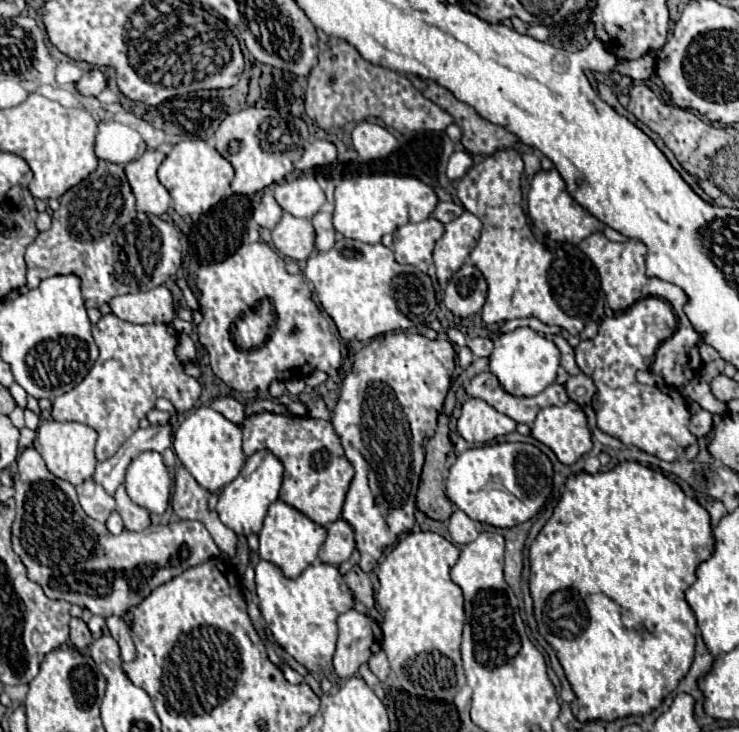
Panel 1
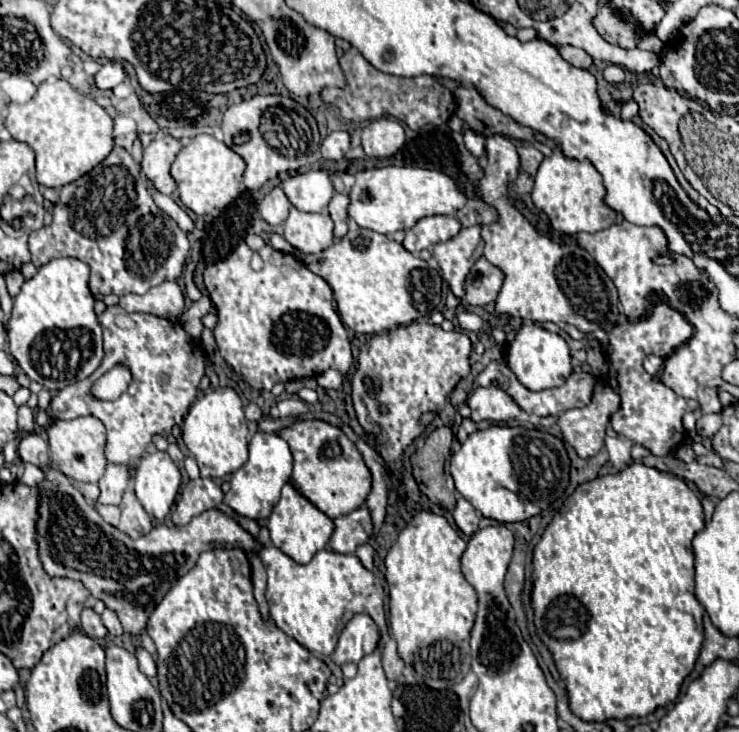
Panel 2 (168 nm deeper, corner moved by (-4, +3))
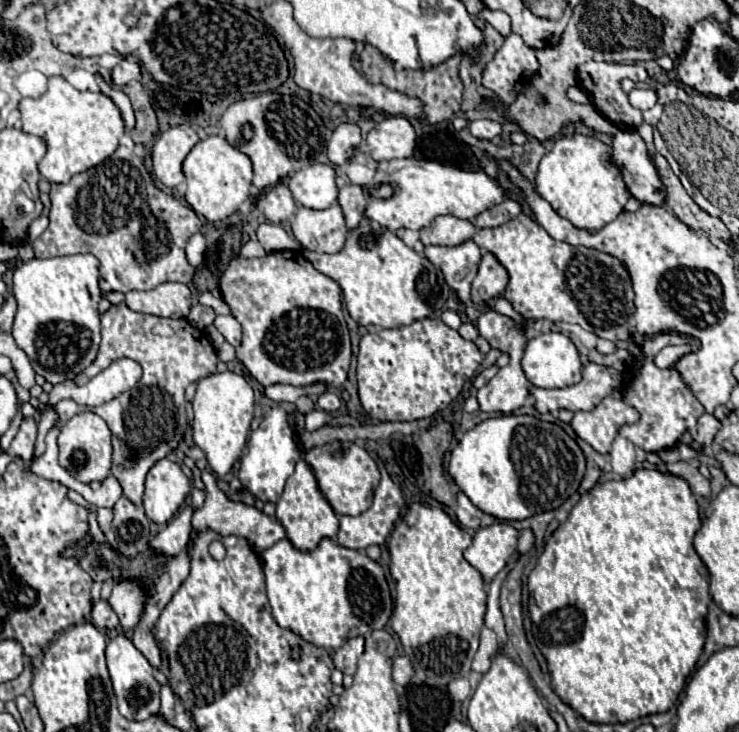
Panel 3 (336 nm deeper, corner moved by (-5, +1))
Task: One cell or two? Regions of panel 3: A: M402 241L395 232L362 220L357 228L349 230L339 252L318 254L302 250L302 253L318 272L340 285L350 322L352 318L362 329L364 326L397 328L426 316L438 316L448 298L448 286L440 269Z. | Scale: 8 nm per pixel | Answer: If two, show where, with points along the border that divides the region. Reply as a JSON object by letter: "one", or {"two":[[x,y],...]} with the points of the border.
{"A":"one"}

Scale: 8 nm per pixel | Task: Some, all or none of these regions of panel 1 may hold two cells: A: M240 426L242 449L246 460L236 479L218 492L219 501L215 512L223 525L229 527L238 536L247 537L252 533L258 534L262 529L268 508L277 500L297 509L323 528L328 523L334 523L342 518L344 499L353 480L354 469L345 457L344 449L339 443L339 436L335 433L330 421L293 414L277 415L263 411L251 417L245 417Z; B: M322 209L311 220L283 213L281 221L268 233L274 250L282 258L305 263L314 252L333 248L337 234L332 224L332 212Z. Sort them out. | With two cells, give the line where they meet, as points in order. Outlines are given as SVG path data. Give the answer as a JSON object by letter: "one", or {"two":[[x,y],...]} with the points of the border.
{"A":{"two":[[246,458],[258,450],[266,449],[280,461],[283,472],[277,494],[278,499]]},"B":{"two":[[311,220],[313,242],[317,250]]}}

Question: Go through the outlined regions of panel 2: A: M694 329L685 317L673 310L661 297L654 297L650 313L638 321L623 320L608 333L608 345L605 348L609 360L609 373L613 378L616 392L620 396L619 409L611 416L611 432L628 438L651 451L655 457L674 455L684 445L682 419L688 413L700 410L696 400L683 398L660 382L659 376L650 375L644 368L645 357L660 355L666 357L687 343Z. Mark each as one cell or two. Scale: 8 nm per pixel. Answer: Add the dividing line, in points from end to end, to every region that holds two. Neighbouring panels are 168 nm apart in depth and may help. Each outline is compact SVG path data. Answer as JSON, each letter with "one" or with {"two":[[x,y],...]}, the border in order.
{"A":"one"}

